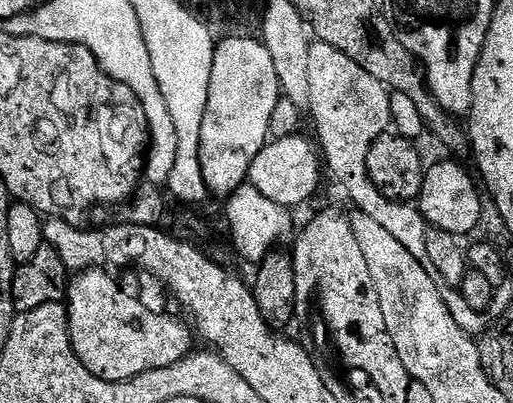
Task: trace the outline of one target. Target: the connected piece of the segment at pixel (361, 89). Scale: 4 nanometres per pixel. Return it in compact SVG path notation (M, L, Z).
M325 42L310 44L309 50L311 99L307 111L317 124L316 140L328 176L330 173L337 180L338 187L353 200L352 208L356 212L371 215L371 219L377 220L398 243L403 243L421 265L428 266L427 231L430 226L425 224L420 208L413 203L387 199L387 195L380 193L375 183L371 183L367 171L367 151L371 143L383 136L391 125L390 90L375 79L375 75L368 74L355 57L348 57Z

